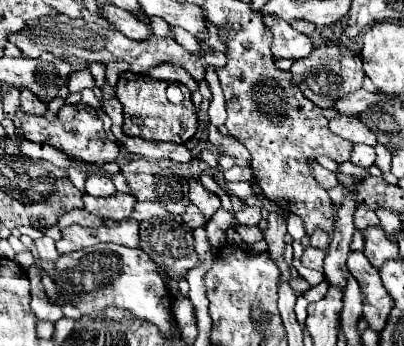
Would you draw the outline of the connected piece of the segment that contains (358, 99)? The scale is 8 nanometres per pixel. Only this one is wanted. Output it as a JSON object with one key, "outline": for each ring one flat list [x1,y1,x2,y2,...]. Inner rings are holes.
{"outline":[[361,88,351,92,350,96,342,97,342,100,336,102,334,108,341,113,357,114,362,113,379,102,380,96,378,93,368,92]]}

